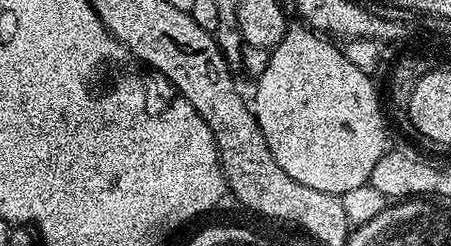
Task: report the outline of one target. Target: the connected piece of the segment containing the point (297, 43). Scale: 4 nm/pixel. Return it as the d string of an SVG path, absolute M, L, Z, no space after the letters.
M303 25L295 26L289 26L280 44L271 48L269 64L255 80L254 114L270 153L290 177L324 193L345 195L350 189L368 183L374 165L378 165L378 157L384 155L386 115L380 112L380 99L371 74L352 65L331 38Z

